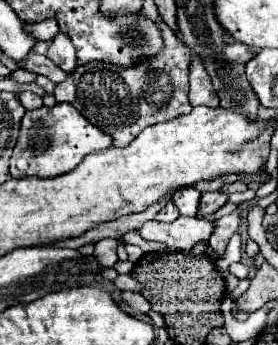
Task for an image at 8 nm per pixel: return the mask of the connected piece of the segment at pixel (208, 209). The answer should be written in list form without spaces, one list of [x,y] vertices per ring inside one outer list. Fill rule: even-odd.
[[[204,192],[200,198],[200,206],[198,206],[196,216],[210,216],[218,208],[222,208],[226,202],[228,202],[228,196],[224,192]]]

